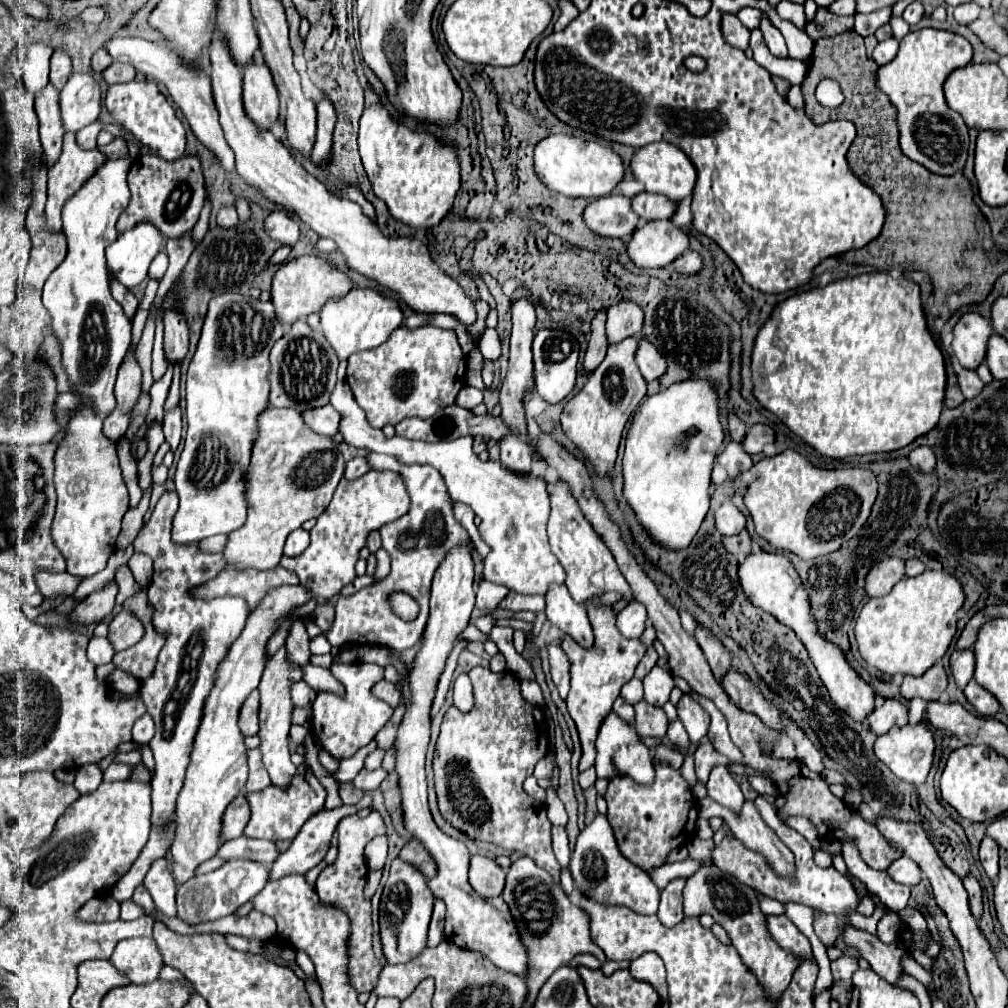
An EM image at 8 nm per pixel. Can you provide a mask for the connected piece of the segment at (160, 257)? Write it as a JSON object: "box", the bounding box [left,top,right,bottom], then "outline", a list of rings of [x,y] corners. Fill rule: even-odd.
{"box":[149,248,169,280],"outline":[[[161,248],[161,254],[157,254],[157,258],[153,260],[153,272],[151,272],[149,276],[161,280],[161,278],[163,278],[163,272],[167,270],[167,264],[169,264],[169,260],[167,260],[167,252],[165,252],[165,248]]]}

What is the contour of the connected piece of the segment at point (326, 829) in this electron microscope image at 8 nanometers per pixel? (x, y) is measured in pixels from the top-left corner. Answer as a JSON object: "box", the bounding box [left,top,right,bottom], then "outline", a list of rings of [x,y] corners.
{"box":[269,795,371,882],"outline":[[[364,795],[356,805],[342,805],[341,808],[335,808],[335,810],[323,808],[323,810],[319,810],[317,814],[313,814],[313,818],[309,818],[309,820],[303,824],[303,828],[299,830],[299,834],[293,838],[289,850],[287,850],[285,854],[281,854],[281,856],[271,864],[271,868],[269,868],[269,880],[273,882],[273,880],[279,880],[279,878],[289,876],[289,874],[305,874],[307,870],[311,870],[313,866],[317,866],[317,864],[323,860],[323,856],[327,854],[327,848],[329,848],[329,842],[331,842],[331,836],[333,836],[333,832],[335,832],[337,822],[345,816],[356,814],[360,809],[369,808],[371,803],[371,797]]]}

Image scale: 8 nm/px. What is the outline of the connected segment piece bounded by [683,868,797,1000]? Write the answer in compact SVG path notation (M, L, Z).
M701 868L691 878L687 878L687 884L683 888L683 914L685 918L697 918L701 914L713 916L713 920L727 930L731 944L737 948L743 964L749 966L749 970L757 978L759 986L765 992L765 998L781 998L791 982L791 974L797 968L797 960L793 954L781 950L769 938L765 930L765 914L759 910L757 898L749 886L741 884L719 868Z

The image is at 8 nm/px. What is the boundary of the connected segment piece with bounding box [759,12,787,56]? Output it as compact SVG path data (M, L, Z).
M761 12L761 26L759 26L759 30L763 32L765 44L767 44L767 48L769 48L769 52L773 56L787 56L787 46L785 46L783 34L771 24L771 20L769 20L769 16L765 12Z

